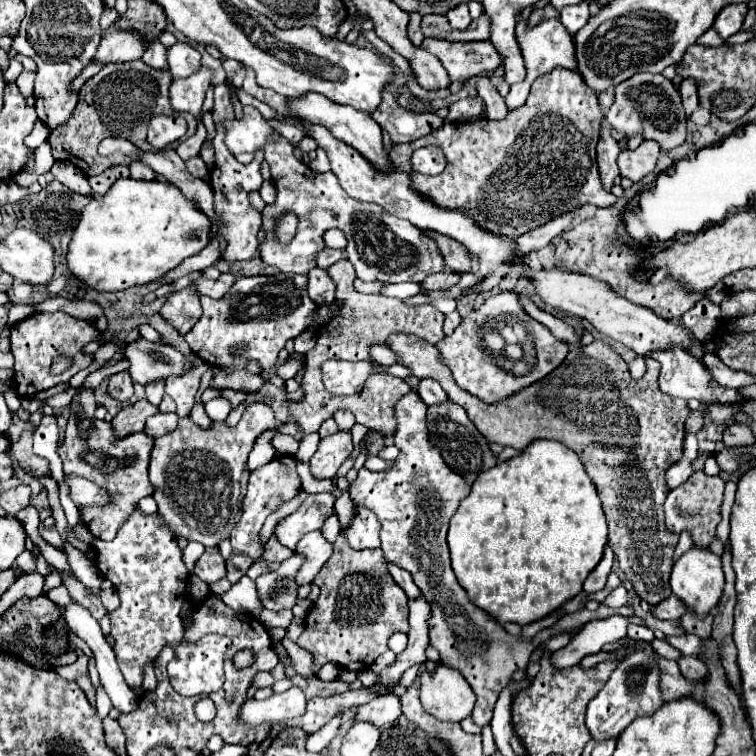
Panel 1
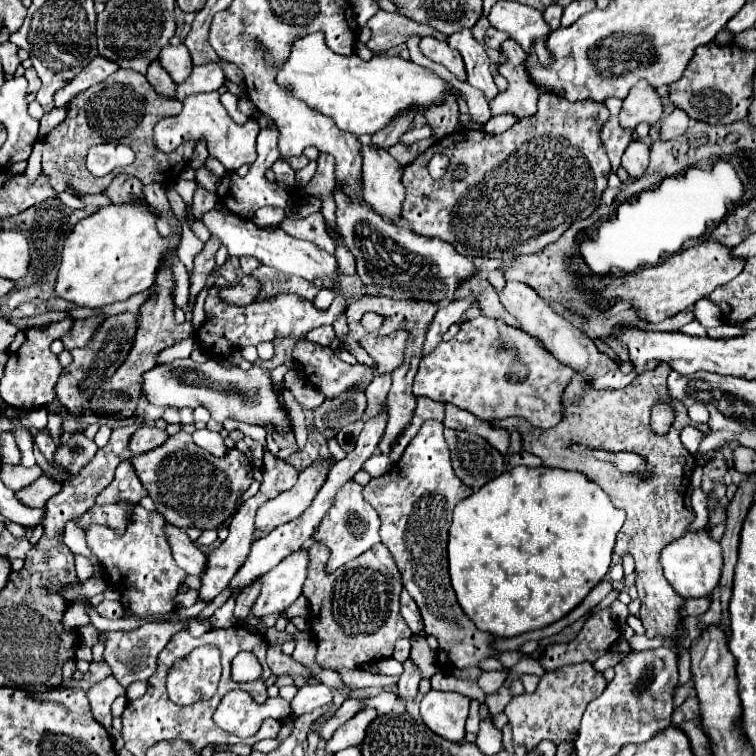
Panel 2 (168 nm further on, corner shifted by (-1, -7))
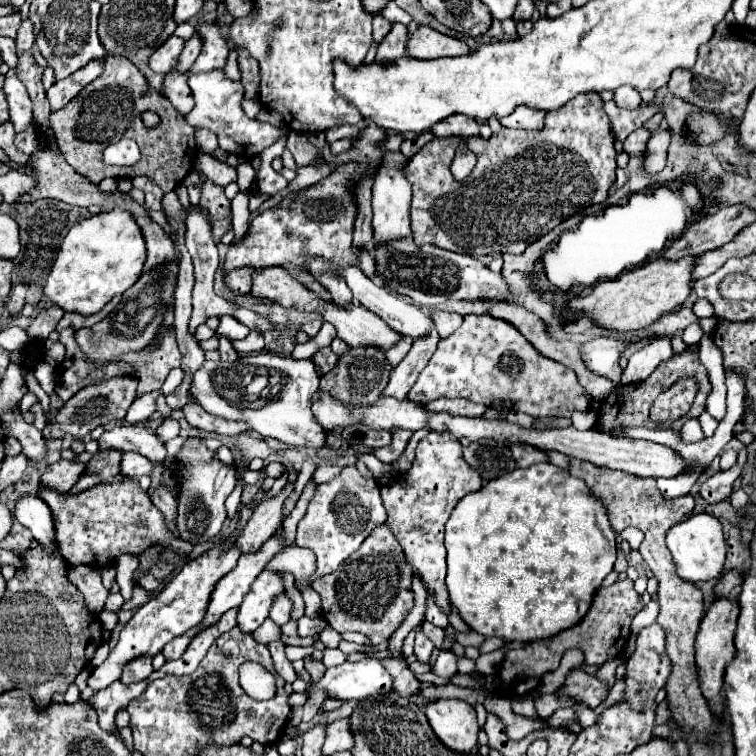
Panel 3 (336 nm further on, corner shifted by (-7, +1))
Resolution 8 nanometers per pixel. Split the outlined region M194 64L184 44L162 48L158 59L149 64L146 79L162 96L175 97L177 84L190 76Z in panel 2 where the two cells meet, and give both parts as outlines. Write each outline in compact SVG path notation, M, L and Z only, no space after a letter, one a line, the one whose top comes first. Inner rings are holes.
M183 43L178 46L165 46L160 51L157 60L159 60L162 68L165 68L176 85L182 83L185 78L190 76L194 66L192 57Z
M154 60L149 64L146 79L155 91L162 96L175 97L176 83L168 75L165 68L162 68L159 60Z

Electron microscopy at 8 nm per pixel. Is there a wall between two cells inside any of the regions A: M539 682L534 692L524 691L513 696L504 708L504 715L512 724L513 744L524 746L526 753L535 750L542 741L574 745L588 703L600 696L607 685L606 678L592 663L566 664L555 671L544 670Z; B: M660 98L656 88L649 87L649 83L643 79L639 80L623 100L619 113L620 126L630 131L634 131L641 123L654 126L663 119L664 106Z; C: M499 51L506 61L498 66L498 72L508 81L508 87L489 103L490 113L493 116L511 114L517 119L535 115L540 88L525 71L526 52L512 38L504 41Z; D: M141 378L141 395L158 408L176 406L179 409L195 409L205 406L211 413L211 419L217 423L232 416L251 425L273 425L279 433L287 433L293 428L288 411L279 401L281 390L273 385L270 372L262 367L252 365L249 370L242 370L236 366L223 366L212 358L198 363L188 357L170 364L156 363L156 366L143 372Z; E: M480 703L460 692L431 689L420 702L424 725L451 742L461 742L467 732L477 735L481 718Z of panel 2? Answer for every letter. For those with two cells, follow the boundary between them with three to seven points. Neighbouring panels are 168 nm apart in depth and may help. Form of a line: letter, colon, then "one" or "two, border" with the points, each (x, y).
A: one
B: one
C: one
D: one
E: two, border (471, 699), (467, 718), (464, 722), (464, 728), (467, 731)

